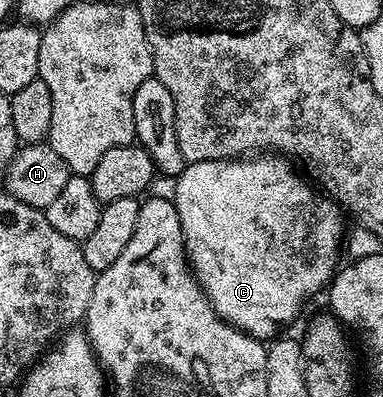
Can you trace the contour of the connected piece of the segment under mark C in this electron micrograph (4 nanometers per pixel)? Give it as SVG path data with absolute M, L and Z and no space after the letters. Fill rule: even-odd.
M283 156L201 160L186 163L174 179L173 201L181 220L187 263L199 287L229 325L260 340L274 339L318 290L330 287L345 242L345 214L339 203L316 189L302 173L294 174L290 165Z

